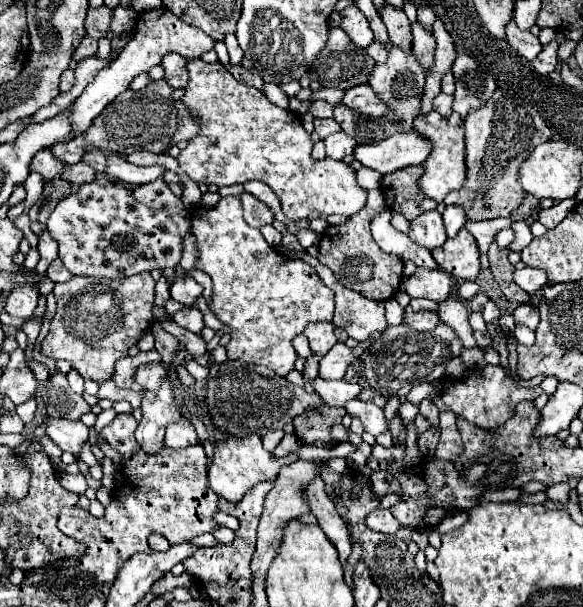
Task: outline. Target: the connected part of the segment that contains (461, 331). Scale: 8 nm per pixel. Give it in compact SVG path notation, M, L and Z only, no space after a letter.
M450 274L450 284L452 284L452 290L450 290L450 298L446 298L446 302L440 302L438 304L438 320L446 326L450 326L452 330L456 330L460 342L464 348L476 348L478 342L474 338L474 332L468 324L468 310L466 310L466 304L456 296L456 284L458 284L458 278L454 278Z

